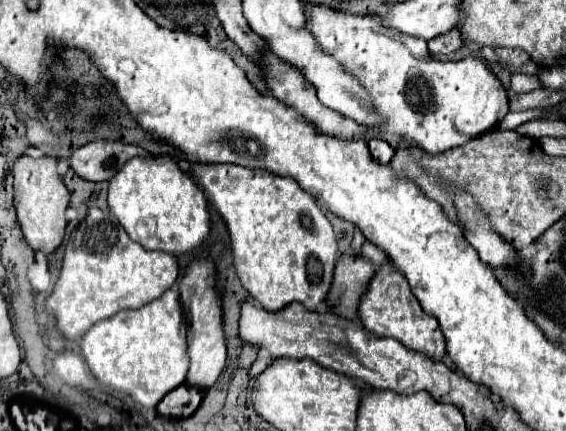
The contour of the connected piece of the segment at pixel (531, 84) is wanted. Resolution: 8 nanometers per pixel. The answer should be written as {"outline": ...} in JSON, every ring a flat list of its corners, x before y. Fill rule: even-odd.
{"outline":[[515,73,511,77,511,91,513,93,529,93,529,91,535,91,539,89,541,83,537,79,537,75,521,75,521,73]]}

